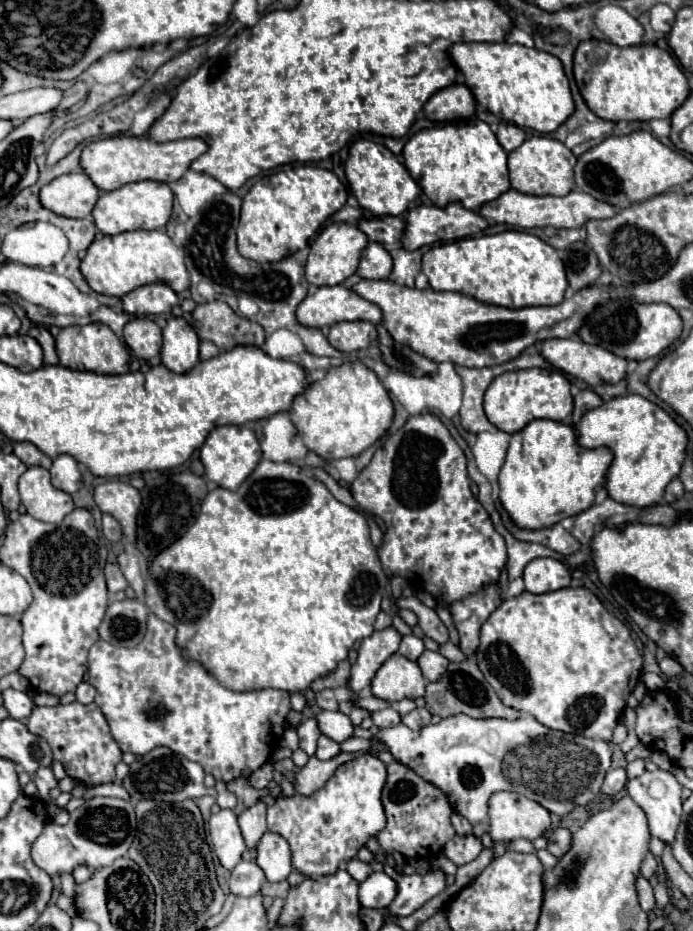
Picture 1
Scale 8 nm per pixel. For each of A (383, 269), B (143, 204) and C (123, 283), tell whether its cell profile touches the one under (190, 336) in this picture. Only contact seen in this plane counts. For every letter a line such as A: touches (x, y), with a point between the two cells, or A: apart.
A: apart
B: apart
C: apart

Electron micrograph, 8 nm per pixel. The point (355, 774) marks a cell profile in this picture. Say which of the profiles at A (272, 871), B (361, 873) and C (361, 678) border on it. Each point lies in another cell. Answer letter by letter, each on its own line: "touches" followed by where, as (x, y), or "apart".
A: touches (287, 843)
B: touches (349, 860)
C: apart

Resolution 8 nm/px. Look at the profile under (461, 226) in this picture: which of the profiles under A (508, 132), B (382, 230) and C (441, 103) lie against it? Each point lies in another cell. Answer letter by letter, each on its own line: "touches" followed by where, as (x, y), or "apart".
A: apart
B: touches (403, 229)
C: apart

